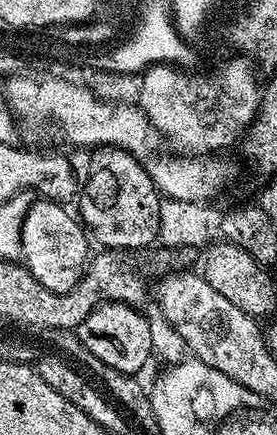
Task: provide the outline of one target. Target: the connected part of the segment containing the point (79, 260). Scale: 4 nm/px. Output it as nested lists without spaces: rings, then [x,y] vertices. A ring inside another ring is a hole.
[[[38,199],[23,221],[21,260],[29,273],[53,293],[72,291],[92,257],[87,230],[81,220],[66,208],[65,204],[57,201]]]

